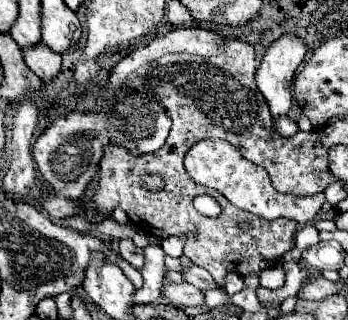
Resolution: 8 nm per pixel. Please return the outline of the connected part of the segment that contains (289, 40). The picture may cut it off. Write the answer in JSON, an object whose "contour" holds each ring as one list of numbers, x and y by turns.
{"contour":[[282,35,274,43,270,43,270,47,266,49,266,55,264,55,264,59,262,59,262,63,260,63,258,71,256,71,256,85,262,91,262,95,266,97,266,101,268,101,272,121,274,121,274,125,272,125,274,133,278,133,278,127,276,127,278,117,286,115,292,109,292,83,294,83,296,69,302,63,304,55,306,55,306,45,304,45,302,39,292,37,292,35]]}

